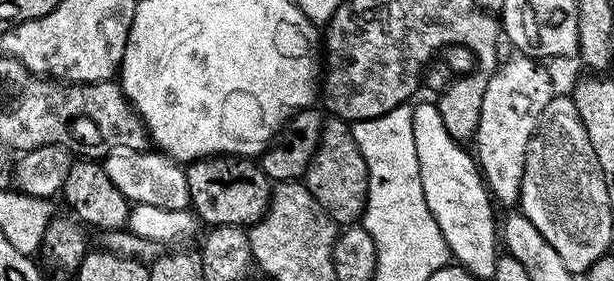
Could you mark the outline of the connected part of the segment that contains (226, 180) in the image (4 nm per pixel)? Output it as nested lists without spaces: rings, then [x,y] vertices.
[[[208,156],[190,161],[185,168],[190,207],[208,227],[252,226],[265,214],[271,195],[271,181],[263,174],[260,163],[250,157]]]

